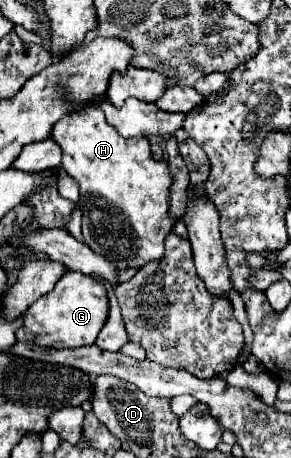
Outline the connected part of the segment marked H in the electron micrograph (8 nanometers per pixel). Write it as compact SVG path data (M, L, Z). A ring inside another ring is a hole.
M99 96L97 100L91 100L89 104L83 104L81 108L65 114L51 130L53 142L57 142L63 150L63 160L61 166L65 172L77 180L81 188L81 200L79 208L83 214L83 240L85 244L117 264L119 270L129 268L129 266L143 266L151 260L161 260L163 258L163 242L165 236L173 230L175 220L169 216L169 186L173 182L167 162L155 162L151 152L149 152L149 142L145 136L135 136L135 138L123 138L117 134L113 126L105 122L105 116L101 110L97 110L97 102L107 100L105 96Z

